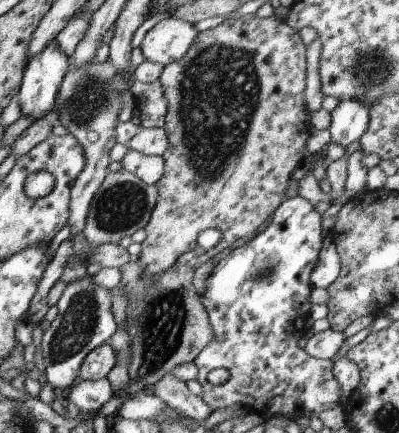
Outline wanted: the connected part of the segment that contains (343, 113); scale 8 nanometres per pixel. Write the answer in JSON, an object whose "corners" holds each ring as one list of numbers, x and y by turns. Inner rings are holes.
{"corners":[[343,98,330,112,330,123,327,128,330,142,339,146,356,146,361,134,367,128,368,107,361,100]]}

